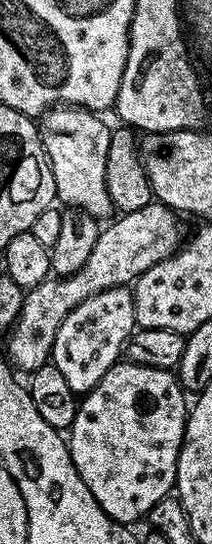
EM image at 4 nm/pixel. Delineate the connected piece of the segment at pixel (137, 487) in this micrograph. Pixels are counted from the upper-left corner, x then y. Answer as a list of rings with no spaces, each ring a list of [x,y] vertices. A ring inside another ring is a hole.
[[[118,362],[94,390],[83,393],[76,405],[76,417],[67,429],[66,439],[74,466],[86,482],[90,494],[106,510],[109,520],[117,520],[125,526],[135,525],[135,520],[143,521],[150,506],[162,502],[175,489],[178,454],[184,445],[184,427],[188,421],[189,401],[180,386],[175,371],[154,366],[142,366],[131,362]]]

